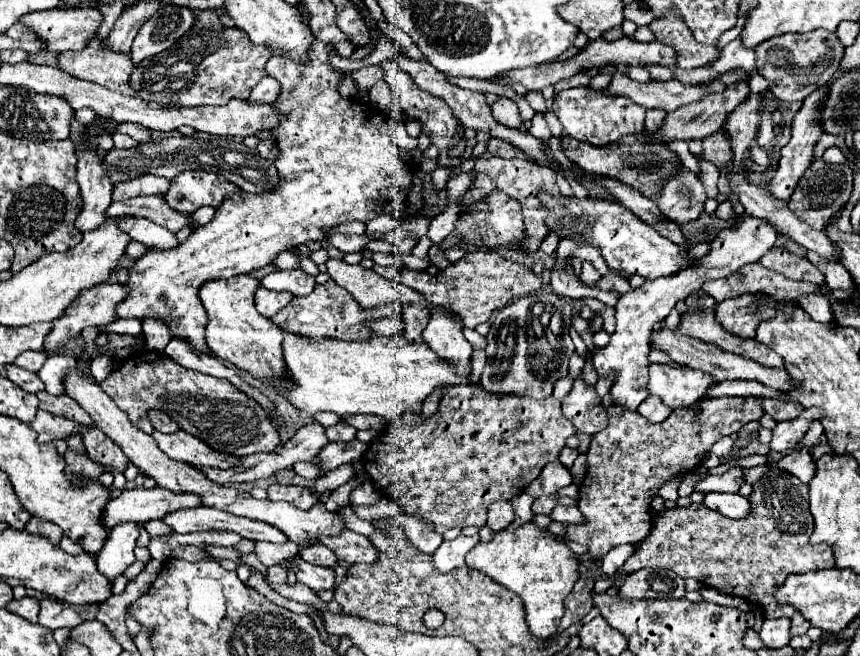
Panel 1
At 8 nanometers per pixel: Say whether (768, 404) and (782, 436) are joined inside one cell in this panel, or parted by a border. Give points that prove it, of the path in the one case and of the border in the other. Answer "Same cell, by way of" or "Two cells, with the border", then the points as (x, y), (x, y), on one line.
Two cells, with the border (777, 422), (792, 421), (793, 419), (799, 417), (799, 415), (802, 414), (802, 412), (805, 409)

